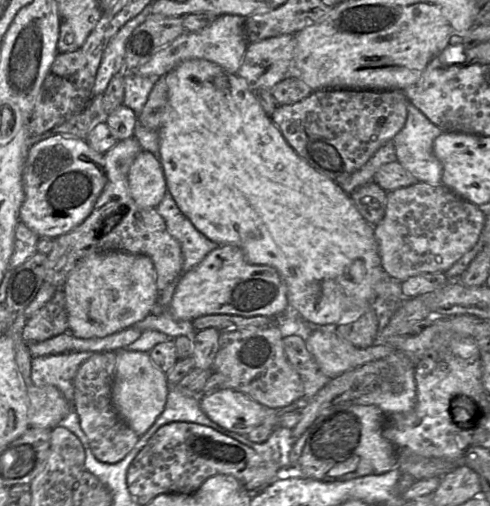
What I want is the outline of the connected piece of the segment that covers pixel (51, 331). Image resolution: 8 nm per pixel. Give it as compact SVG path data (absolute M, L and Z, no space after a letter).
M63 288L57 289L52 298L28 318L22 336L28 344L42 342L68 331L68 318Z

